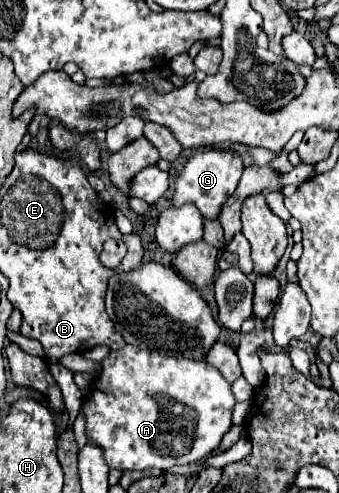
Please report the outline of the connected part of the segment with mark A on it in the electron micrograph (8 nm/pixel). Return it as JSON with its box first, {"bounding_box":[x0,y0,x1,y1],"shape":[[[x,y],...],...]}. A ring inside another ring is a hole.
{"bounding_box":[84,345,236,471],"shape":[[[126,345],[120,351],[110,351],[92,387],[92,399],[84,405],[86,435],[104,449],[104,459],[114,469],[168,471],[174,465],[200,461],[220,445],[224,431],[232,427],[230,415],[236,399],[230,391],[230,383],[204,361],[192,363],[190,359],[164,357],[156,351]]]}

